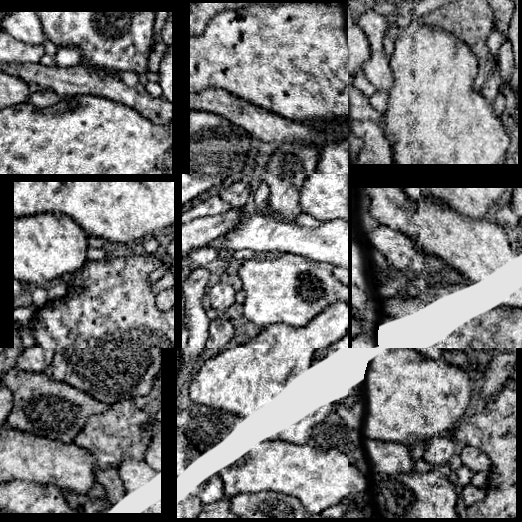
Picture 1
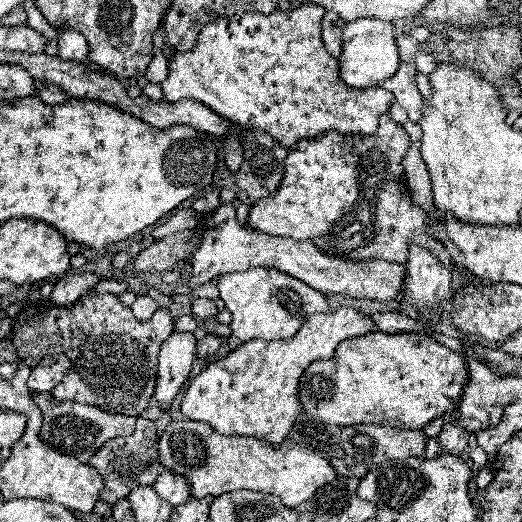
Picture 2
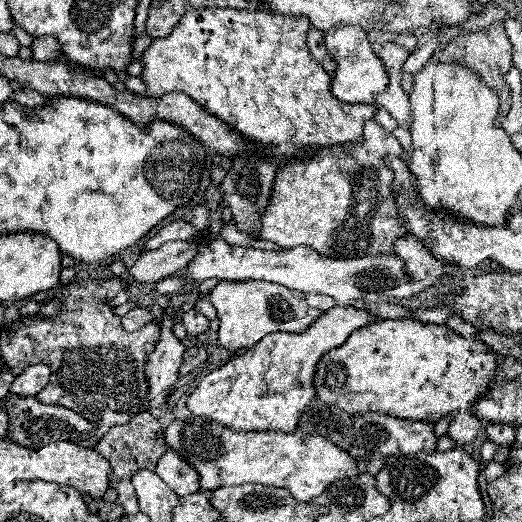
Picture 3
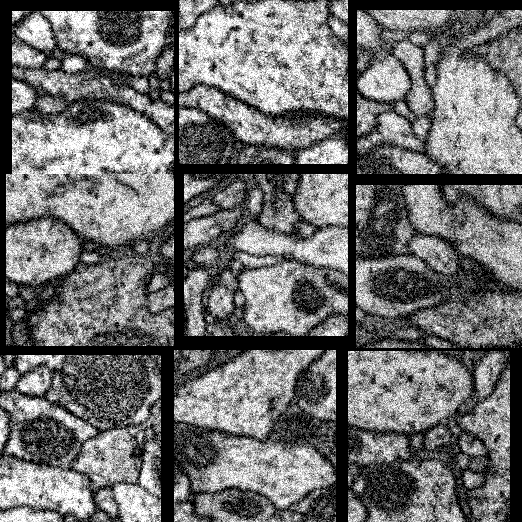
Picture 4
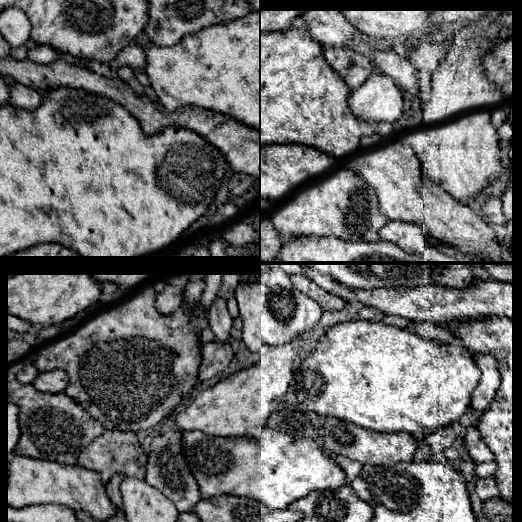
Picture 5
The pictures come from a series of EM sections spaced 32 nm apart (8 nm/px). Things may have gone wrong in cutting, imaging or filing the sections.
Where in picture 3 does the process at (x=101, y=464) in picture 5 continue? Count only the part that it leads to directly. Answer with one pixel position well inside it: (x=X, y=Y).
(x=139, y=445)

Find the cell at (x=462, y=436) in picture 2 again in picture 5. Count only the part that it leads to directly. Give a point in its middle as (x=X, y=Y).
(x=442, y=439)

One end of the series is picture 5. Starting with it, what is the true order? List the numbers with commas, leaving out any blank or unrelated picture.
5, 4, 1, 3, 2

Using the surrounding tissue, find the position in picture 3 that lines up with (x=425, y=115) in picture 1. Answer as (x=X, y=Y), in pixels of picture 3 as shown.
(x=447, y=147)

